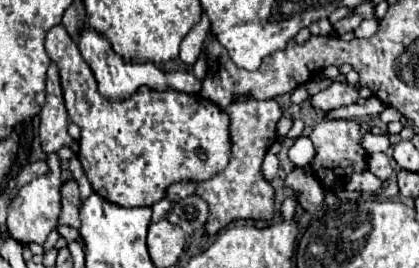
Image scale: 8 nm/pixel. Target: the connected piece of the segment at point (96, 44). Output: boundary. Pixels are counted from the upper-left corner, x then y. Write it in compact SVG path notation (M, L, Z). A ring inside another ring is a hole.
M89 26L81 28L77 44L79 44L81 56L91 66L91 70L93 70L97 82L99 82L99 92L105 98L109 98L109 100L127 98L139 86L151 86L153 90L185 90L187 94L199 94L201 92L203 80L199 80L193 72L169 72L169 74L165 74L159 68L155 68L155 64L151 64L151 62L131 62L131 60L125 60L123 56L119 56L111 48L109 40L103 34L99 34L97 30L91 30Z

